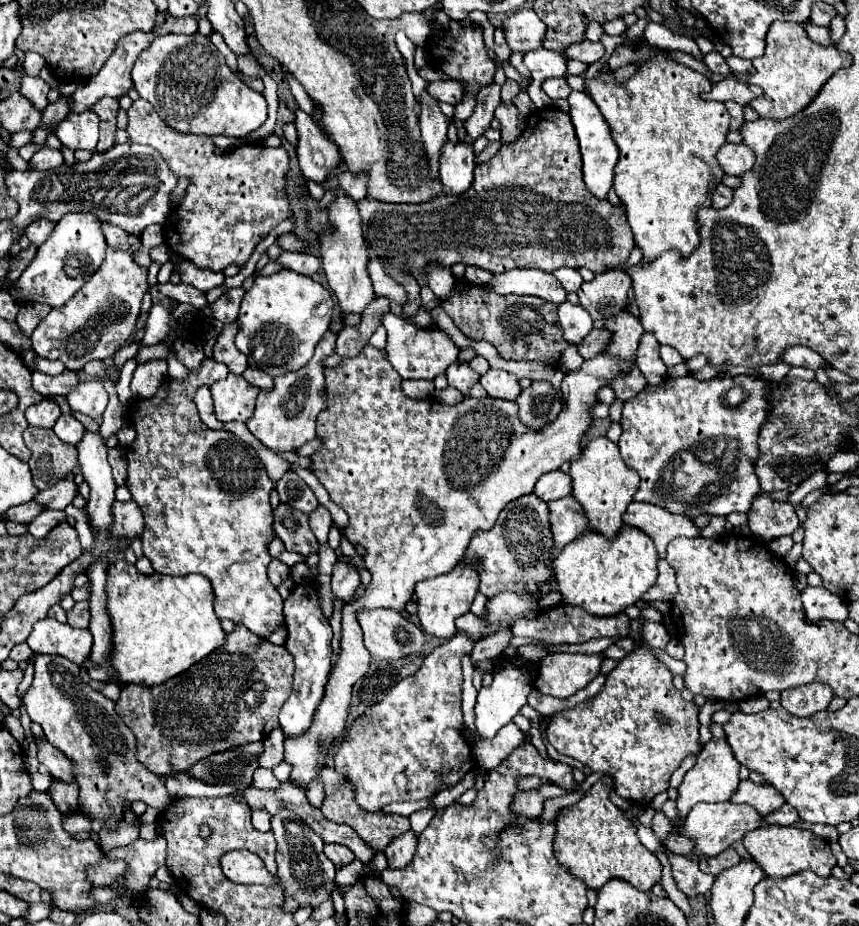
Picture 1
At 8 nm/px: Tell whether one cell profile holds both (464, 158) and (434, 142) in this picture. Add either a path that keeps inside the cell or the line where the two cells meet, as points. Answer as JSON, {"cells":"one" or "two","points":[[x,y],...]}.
{"cells":"two","points":[[439,182],[439,164],[441,152],[442,149],[444,149],[444,145],[449,140]]}

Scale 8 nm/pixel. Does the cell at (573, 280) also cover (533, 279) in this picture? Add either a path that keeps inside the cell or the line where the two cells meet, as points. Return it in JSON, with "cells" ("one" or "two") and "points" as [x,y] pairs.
{"cells":"two","points":[[552,272],[552,275],[554,275],[554,277],[561,283],[561,286],[564,286],[564,289],[569,292]]}

